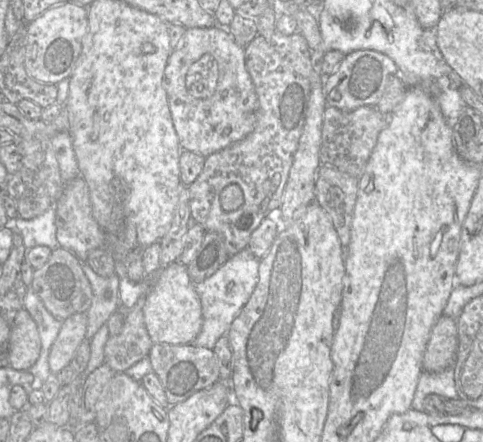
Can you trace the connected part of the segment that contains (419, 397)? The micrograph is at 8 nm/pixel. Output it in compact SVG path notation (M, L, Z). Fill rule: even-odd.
M454 366L440 373L422 371L415 390L411 409L424 411L424 399L429 394L436 394L443 399L457 399L454 382Z

